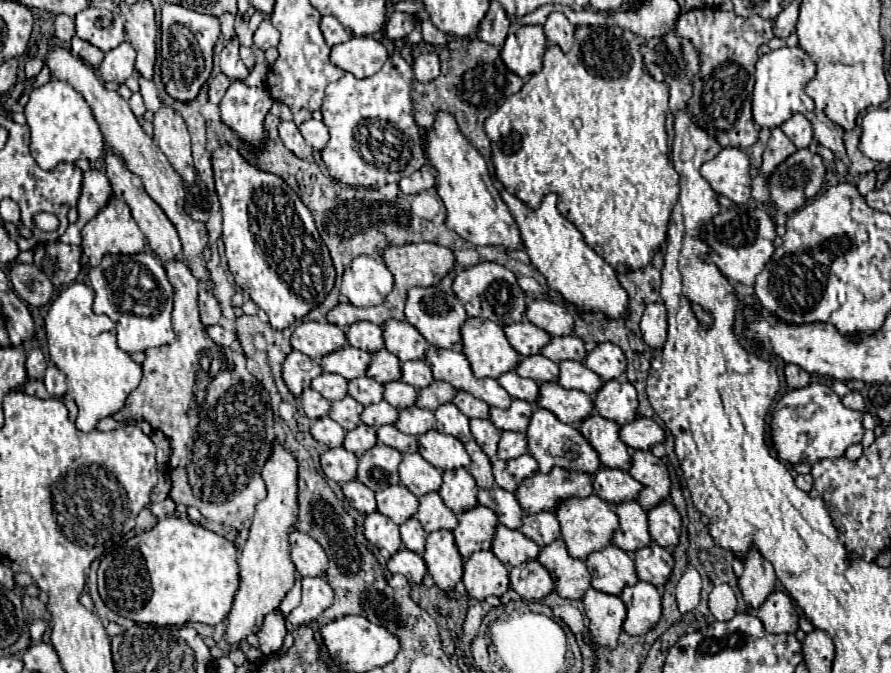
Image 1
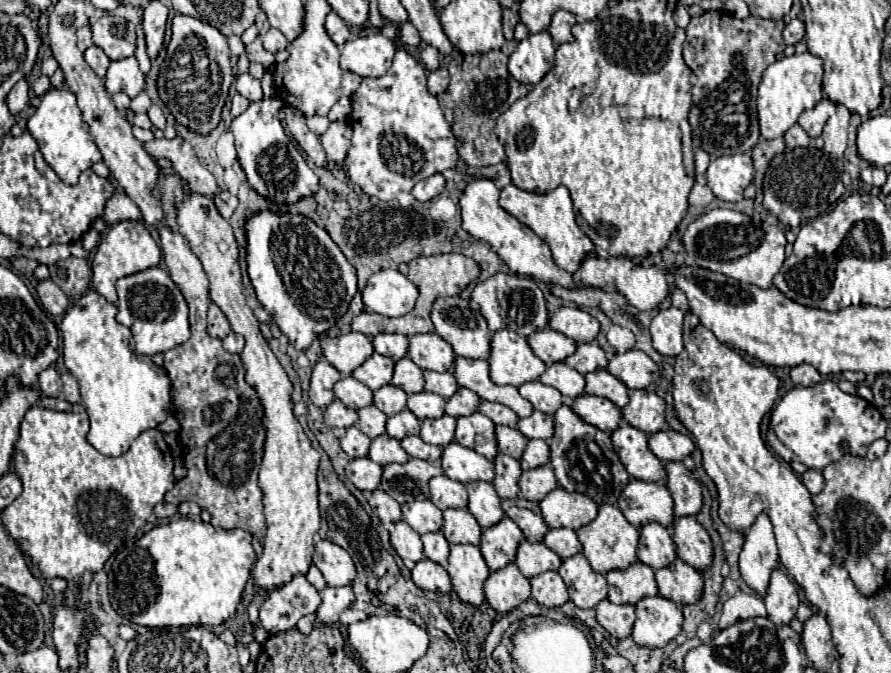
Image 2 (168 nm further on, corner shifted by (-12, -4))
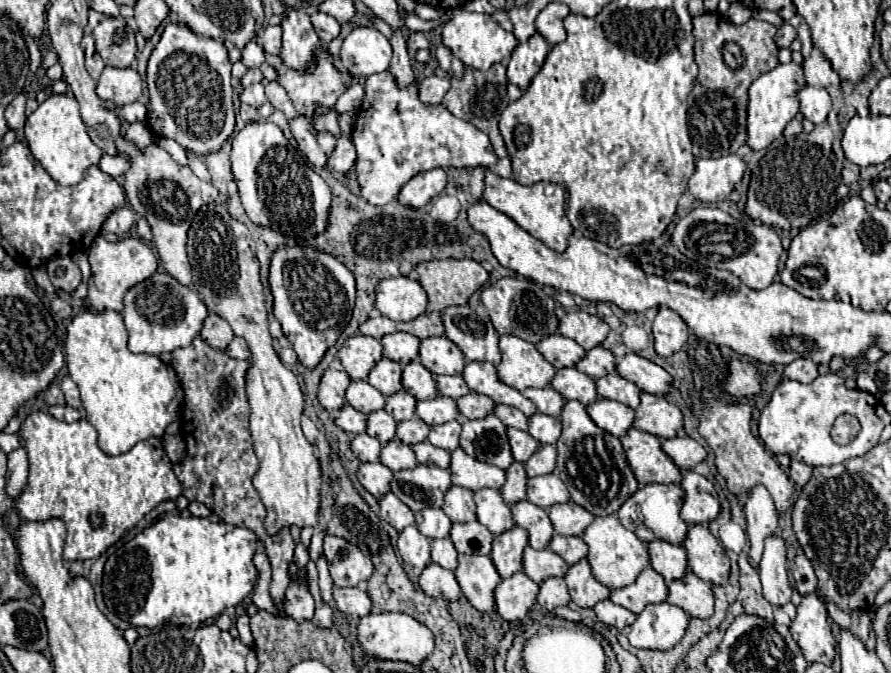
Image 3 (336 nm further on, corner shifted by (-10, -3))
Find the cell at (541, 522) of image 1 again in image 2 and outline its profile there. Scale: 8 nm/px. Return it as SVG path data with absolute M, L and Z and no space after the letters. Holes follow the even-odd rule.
M551 528L543 542L547 548L557 552L561 558L571 558L583 550L583 546L579 546L581 542L577 534L569 528Z

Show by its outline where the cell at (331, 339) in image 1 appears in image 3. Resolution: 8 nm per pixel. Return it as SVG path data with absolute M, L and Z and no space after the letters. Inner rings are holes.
M353 335L339 349L339 361L351 379L365 379L381 357L381 343L367 335Z

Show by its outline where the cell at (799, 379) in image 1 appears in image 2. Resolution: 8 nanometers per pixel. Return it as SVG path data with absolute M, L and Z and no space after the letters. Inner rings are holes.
M799 364L799 366L791 368L789 376L791 376L793 384L797 384L797 386L815 386L821 380L821 374L811 364Z

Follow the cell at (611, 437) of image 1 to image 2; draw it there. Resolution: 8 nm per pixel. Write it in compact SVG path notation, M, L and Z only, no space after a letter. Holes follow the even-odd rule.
M623 422L623 426L611 434L611 440L623 466L633 478L657 482L667 476L663 474L663 462L649 450L649 436L645 432Z

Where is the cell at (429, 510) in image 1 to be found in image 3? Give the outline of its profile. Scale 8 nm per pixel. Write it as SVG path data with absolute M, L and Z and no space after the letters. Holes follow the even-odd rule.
M469 521L469 523L453 523L451 539L459 553L489 555L493 535L479 521Z

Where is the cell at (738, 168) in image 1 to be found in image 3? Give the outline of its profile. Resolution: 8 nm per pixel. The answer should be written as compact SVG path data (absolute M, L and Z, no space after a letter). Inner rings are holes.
M737 155L699 159L697 169L689 179L689 193L693 193L699 201L725 201L741 181L745 169L745 161Z

